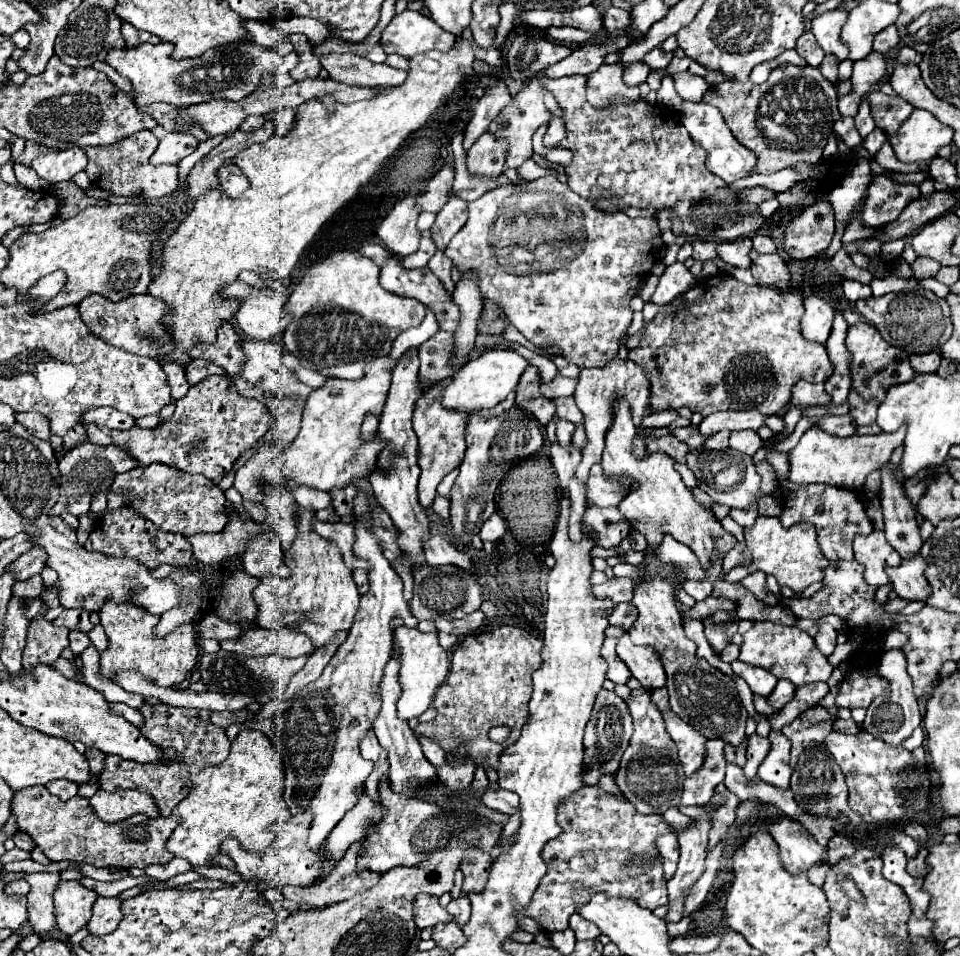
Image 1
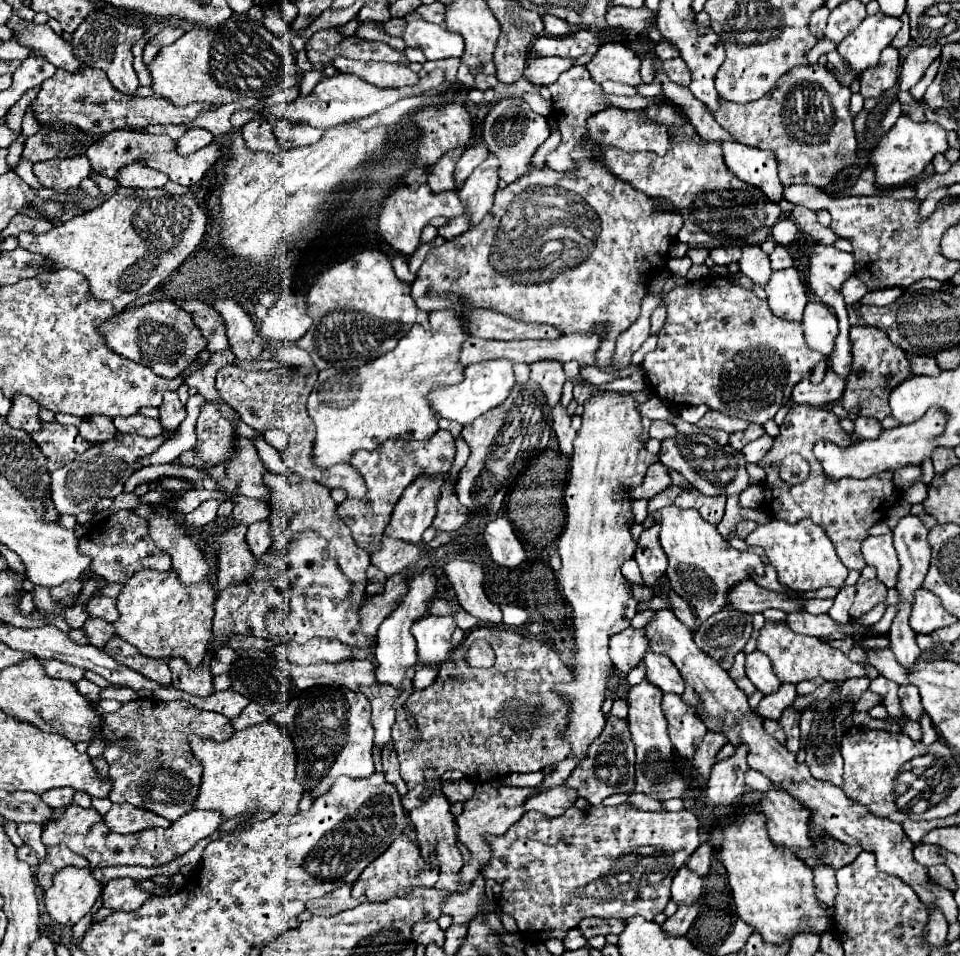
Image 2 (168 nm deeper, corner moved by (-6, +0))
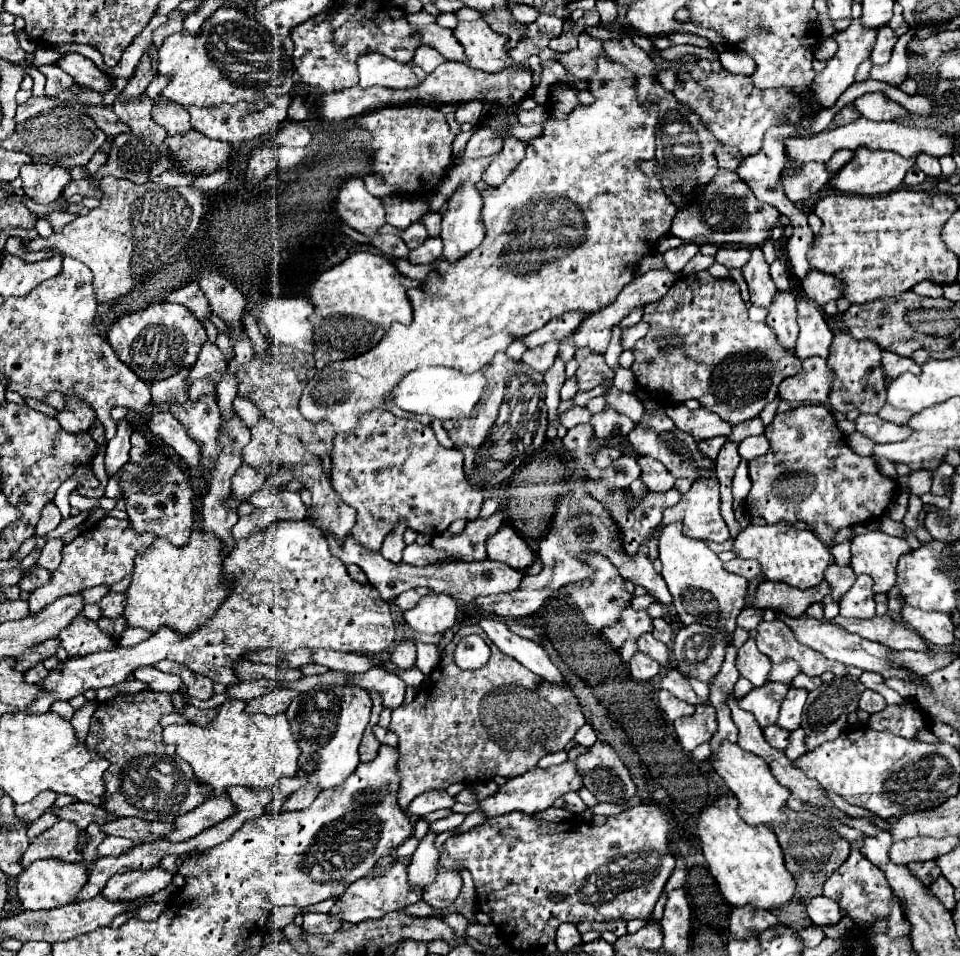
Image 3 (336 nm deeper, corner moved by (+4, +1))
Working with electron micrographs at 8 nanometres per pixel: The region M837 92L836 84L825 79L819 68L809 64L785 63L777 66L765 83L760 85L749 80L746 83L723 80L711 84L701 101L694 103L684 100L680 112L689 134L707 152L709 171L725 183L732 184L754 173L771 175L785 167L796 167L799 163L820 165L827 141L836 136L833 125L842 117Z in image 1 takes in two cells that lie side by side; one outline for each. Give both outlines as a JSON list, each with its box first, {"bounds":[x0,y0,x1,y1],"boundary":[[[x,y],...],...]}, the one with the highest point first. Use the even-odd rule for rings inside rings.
[{"bounds":[702,63,842,175],"boundary":[[[785,63],[777,66],[765,83],[760,85],[749,80],[746,83],[723,80],[711,84],[702,100],[717,107],[723,114],[733,137],[741,145],[756,153],[758,164],[754,167],[754,173],[771,175],[785,167],[796,167],[799,163],[820,165],[827,141],[836,136],[833,125],[842,117],[838,108],[840,96],[837,92],[836,84],[825,79],[819,68],[811,67],[809,64]]]},{"bounds":[680,100,758,184],"boundary":[[[684,100],[680,112],[682,113],[683,125],[689,134],[696,140],[696,143],[700,143],[701,147],[705,148],[705,152],[707,152],[706,164],[713,175],[717,175],[727,184],[754,175],[754,167],[758,164],[756,153],[741,145],[733,137],[731,129],[729,129],[723,114],[717,107],[704,102],[704,100],[697,101],[697,103]]]}]

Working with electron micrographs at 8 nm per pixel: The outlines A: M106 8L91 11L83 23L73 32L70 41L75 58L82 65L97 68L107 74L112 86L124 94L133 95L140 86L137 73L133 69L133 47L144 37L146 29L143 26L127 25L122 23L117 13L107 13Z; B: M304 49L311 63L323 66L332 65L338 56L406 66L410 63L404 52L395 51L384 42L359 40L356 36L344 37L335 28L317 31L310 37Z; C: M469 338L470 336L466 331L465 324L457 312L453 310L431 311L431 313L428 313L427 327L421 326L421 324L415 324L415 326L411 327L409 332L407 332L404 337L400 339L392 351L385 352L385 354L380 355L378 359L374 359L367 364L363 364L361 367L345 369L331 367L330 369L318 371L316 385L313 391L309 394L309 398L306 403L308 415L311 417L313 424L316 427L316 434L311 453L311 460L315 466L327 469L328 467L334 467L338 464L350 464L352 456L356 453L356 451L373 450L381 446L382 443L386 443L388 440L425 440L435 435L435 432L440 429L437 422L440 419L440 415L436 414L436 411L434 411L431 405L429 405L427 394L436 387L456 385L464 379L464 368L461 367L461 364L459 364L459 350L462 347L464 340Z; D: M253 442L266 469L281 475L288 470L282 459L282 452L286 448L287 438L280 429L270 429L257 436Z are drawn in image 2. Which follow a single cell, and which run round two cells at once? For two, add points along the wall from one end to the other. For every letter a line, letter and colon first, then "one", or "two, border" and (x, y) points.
A: one
B: one
C: one
D: two, border (261, 435), (268, 444), (281, 453)

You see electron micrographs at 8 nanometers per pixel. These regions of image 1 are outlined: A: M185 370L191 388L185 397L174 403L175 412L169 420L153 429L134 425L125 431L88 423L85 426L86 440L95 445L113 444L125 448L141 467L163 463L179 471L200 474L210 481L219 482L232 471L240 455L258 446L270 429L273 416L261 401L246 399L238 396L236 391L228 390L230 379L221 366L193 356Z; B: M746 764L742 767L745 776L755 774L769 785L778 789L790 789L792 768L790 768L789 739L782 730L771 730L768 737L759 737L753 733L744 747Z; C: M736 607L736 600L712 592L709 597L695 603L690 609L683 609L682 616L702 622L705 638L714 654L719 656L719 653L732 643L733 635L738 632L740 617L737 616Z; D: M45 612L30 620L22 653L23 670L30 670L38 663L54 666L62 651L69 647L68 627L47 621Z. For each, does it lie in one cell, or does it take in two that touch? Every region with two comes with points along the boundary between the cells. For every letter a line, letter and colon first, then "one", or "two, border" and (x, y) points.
A: two, border (224, 374), (212, 374), (191, 386)
B: two, border (768, 737), (770, 743), (768, 753), (760, 763), (756, 773)
C: two, border (735, 610), (719, 609), (707, 616), (702, 622)
D: one

